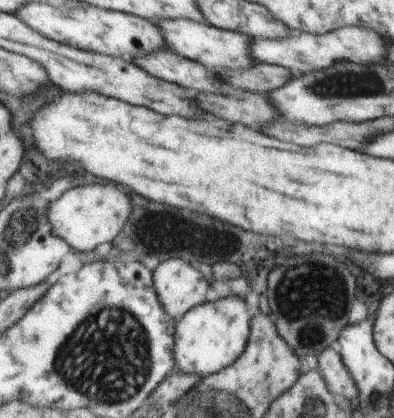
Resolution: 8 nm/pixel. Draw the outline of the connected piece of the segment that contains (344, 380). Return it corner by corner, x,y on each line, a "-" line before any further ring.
329,346
318,356
318,362
318,369
323,373
330,393
348,398
350,401
359,399
358,387
337,350

